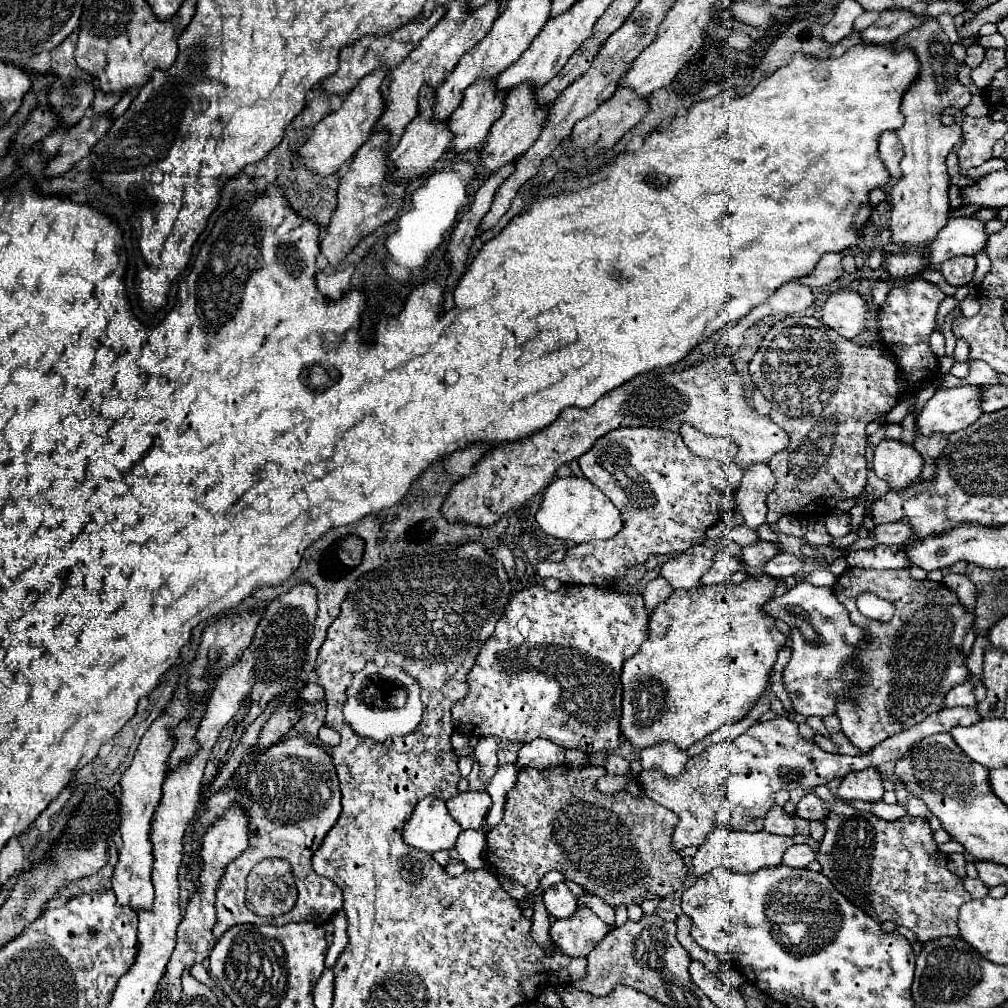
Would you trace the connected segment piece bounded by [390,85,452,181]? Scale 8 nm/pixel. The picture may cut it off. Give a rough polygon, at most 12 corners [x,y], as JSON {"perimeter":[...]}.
{"perimeter":[[436,87],[420,91],[418,115],[390,153],[394,181],[428,173],[450,147],[436,121]]}

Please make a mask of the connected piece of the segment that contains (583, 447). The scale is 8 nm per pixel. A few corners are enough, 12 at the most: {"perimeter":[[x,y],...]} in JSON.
{"perimeter":[[718,337],[488,451],[446,521],[492,527],[616,427],[690,423],[744,471],[788,433],[730,387]]}

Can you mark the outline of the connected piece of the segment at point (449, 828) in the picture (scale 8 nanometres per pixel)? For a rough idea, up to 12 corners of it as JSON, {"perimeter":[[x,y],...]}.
{"perimeter":[[426,797],[402,837],[432,855],[450,851],[460,825],[444,801]]}

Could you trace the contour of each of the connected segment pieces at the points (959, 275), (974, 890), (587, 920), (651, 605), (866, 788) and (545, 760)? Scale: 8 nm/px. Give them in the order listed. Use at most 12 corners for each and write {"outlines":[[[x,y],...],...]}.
{"outlines":[[[952,257],[940,267],[952,285],[970,283],[976,259]],[[964,879],[966,891],[974,899],[984,899],[988,887],[980,879]],[[578,907],[550,935],[566,955],[586,957],[612,927]],[[662,577],[646,585],[644,607],[650,617],[666,601],[672,587]],[[876,767],[848,773],[838,787],[846,801],[880,801]],[[534,739],[518,751],[518,767],[564,763],[564,747]]]}

